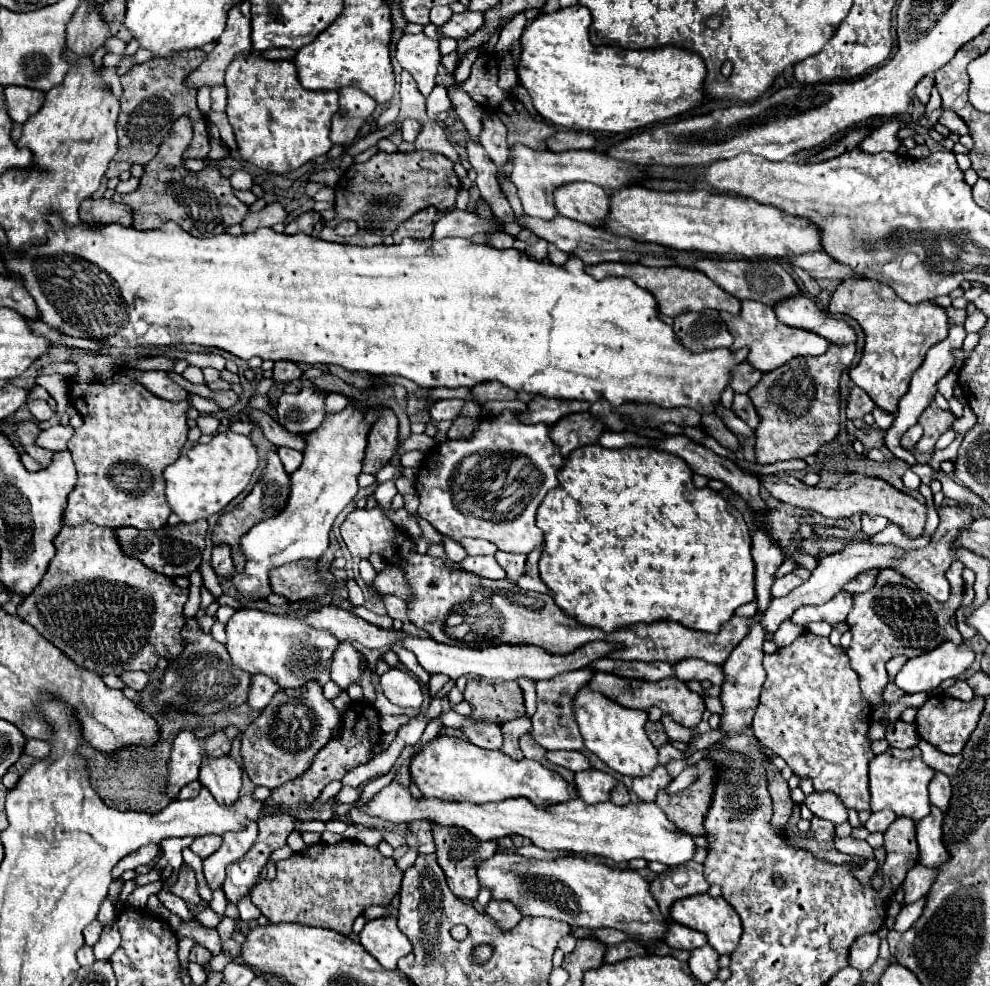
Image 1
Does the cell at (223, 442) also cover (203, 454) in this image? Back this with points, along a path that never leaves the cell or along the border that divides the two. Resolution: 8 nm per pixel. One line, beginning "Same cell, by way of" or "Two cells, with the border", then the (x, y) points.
Same cell, by way of (216, 451)

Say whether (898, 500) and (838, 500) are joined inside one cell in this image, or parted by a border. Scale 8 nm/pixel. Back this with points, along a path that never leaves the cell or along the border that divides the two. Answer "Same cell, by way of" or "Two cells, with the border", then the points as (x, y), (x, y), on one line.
Same cell, by way of (894, 497)

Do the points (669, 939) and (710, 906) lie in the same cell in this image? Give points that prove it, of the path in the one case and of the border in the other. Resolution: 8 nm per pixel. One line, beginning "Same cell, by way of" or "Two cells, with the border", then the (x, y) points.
Two cells, with the border (670, 920), (704, 933), (707, 937), (707, 944)

